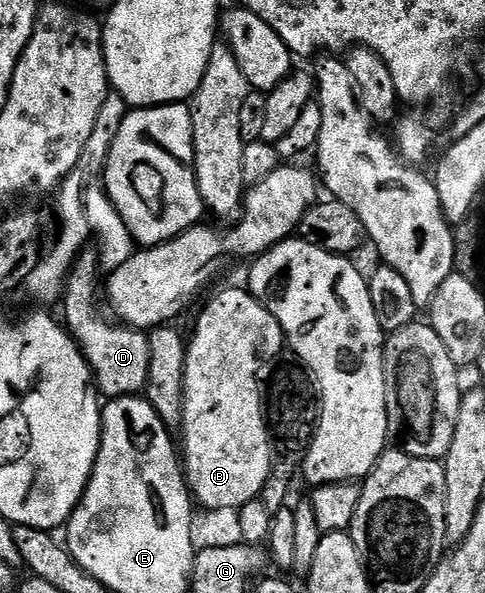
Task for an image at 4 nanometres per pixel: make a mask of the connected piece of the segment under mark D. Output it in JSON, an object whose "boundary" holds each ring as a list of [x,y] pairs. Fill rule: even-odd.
{"boundary":[[[93,248],[90,249],[75,256],[64,282],[64,292],[60,298],[60,306],[66,312],[64,325],[86,356],[99,394],[106,399],[132,397],[141,394],[148,383],[148,336],[143,330],[125,323],[109,325],[106,322],[97,305],[98,293],[100,297],[100,257]]]}

